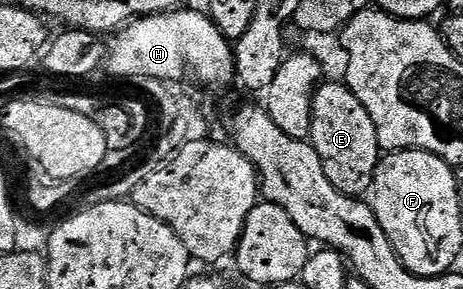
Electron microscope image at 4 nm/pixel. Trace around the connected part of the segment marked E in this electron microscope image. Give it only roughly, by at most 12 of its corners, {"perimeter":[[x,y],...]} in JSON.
{"perimeter":[[324,82],[309,142],[342,195],[363,197],[377,129],[343,83]]}

